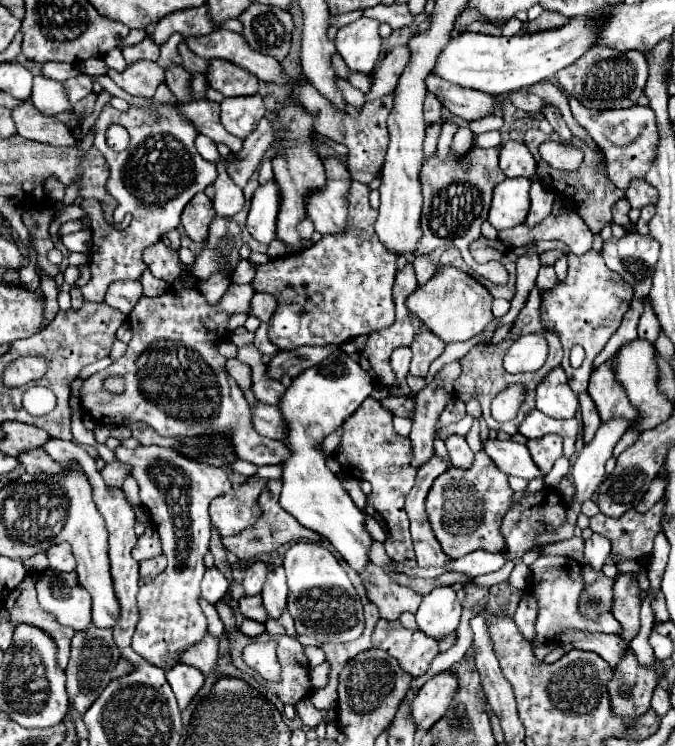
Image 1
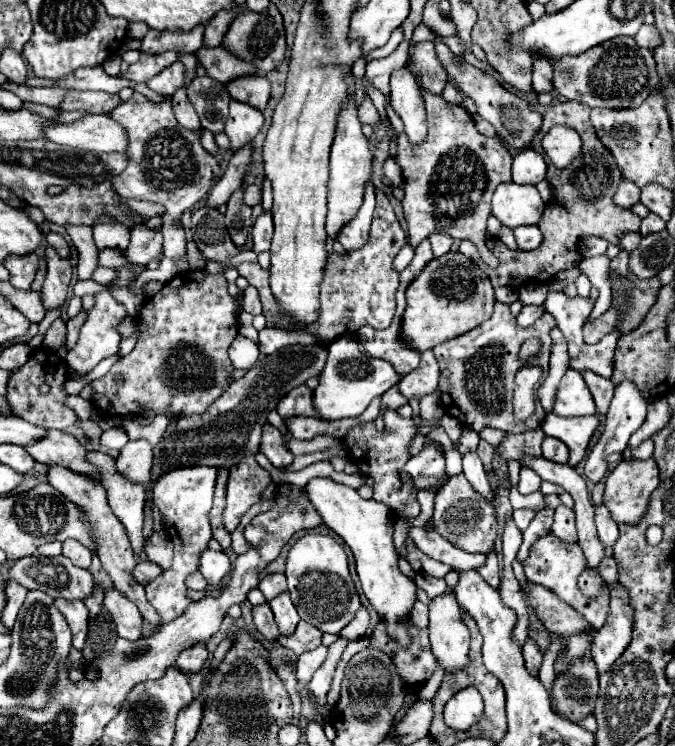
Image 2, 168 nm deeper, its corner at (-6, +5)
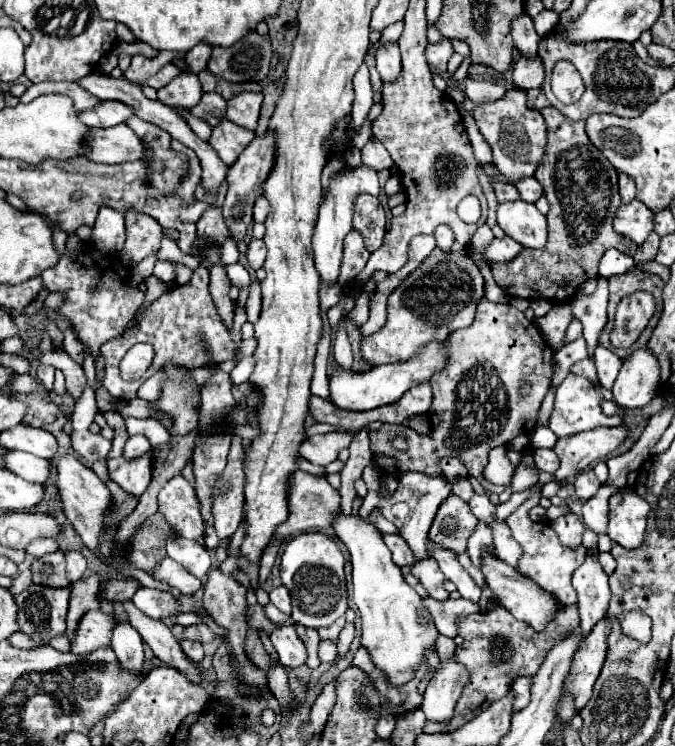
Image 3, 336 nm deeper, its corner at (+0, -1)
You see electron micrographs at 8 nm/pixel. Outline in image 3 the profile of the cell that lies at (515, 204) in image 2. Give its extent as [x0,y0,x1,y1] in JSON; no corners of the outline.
[498,200,548,248]

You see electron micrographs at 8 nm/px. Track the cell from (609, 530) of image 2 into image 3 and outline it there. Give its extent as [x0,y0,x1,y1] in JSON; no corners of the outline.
[582,484,628,534]

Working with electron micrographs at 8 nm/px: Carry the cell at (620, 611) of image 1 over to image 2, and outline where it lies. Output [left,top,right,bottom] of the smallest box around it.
[592,586,632,674]

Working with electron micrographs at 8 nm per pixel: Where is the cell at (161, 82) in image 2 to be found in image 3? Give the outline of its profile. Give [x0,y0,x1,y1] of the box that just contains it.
[158,72,202,108]

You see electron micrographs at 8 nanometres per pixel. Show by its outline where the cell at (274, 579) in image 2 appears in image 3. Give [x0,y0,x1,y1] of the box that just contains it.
[270,586,292,614]

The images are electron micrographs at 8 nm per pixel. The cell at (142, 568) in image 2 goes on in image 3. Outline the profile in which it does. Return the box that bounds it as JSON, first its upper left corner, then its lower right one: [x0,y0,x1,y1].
[98,578,138,602]

